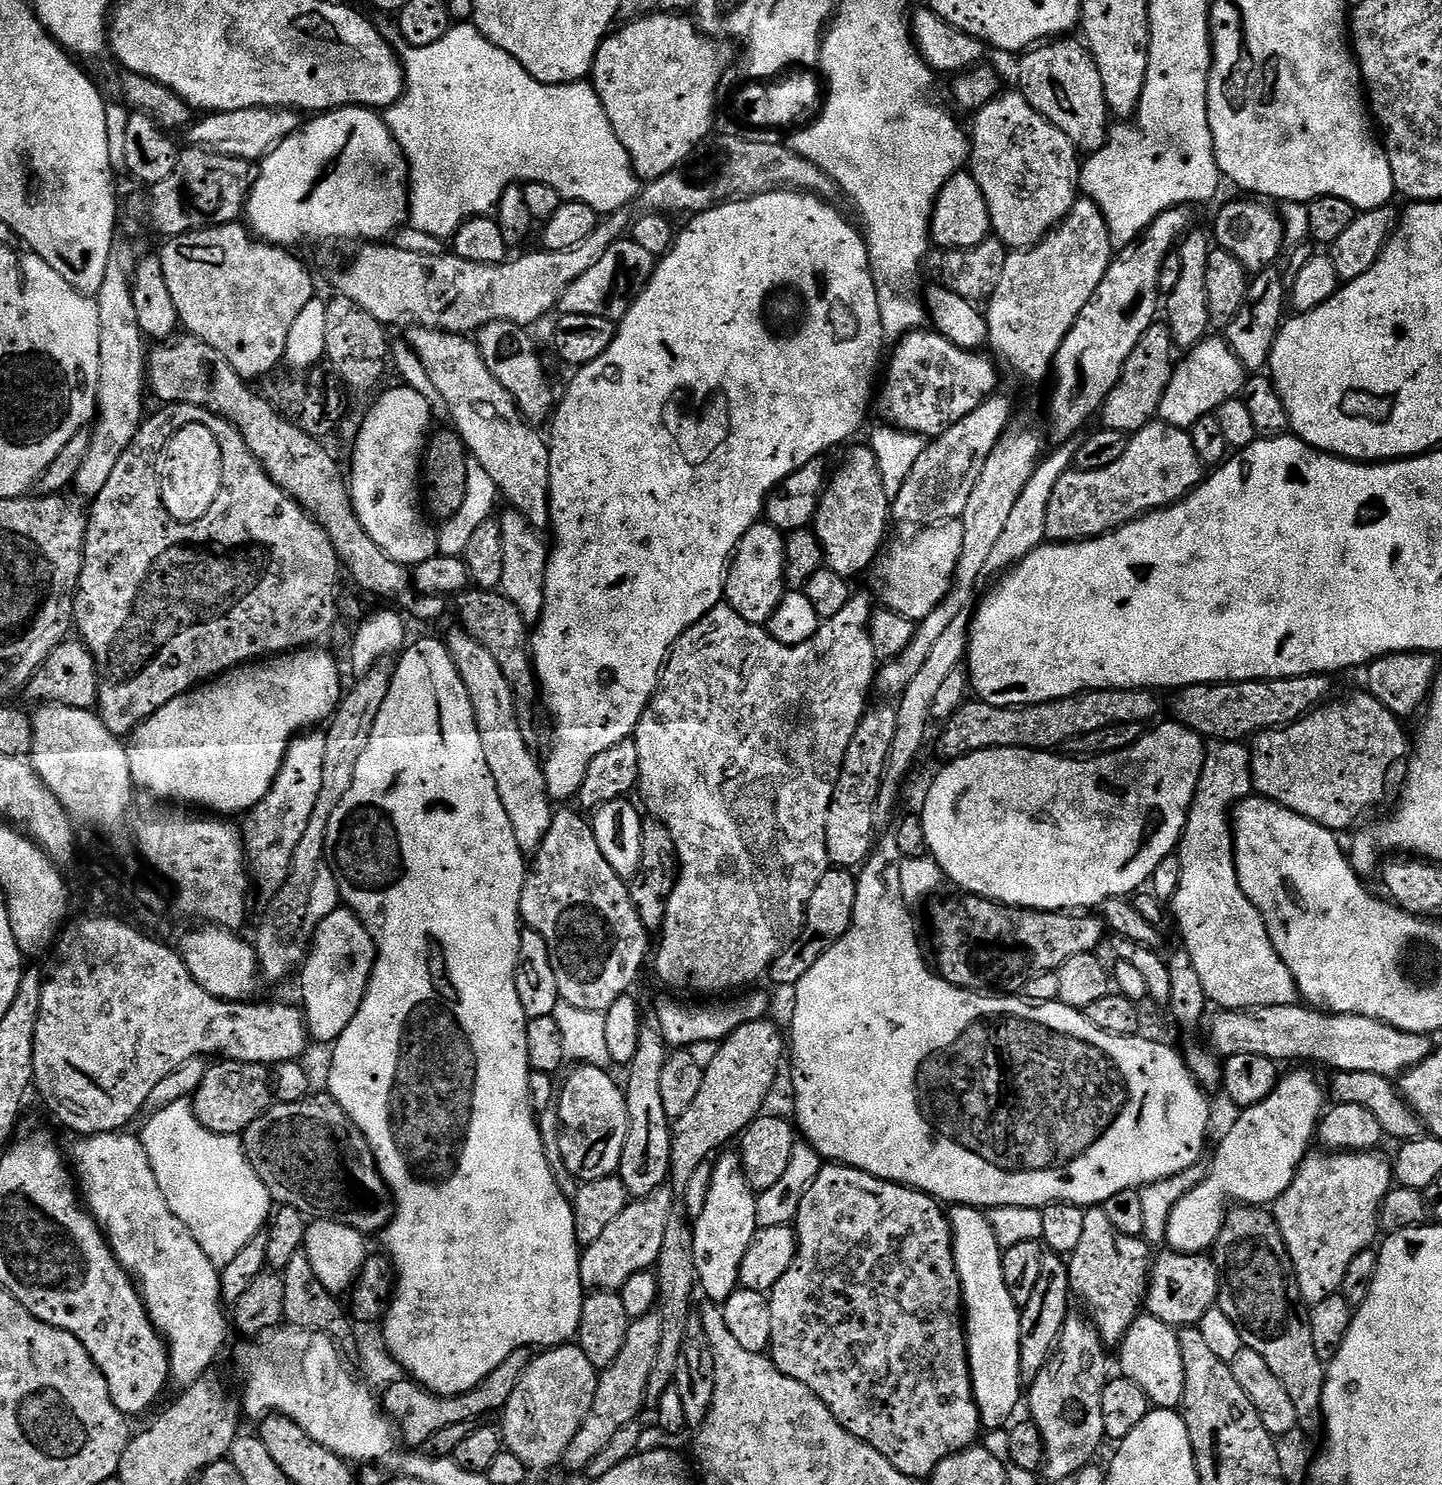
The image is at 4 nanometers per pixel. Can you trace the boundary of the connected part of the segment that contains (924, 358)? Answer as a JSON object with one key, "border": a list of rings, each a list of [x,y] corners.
{"border":[[[935,330],[908,332],[895,341],[893,348],[896,349],[893,350],[892,357],[891,352],[887,357],[886,371],[882,376],[884,389],[881,392],[879,389],[874,400],[875,411],[876,408],[880,411],[880,416],[884,419],[881,421],[885,425],[900,428],[904,432],[915,432],[917,436],[935,438],[962,422],[966,414],[978,410],[978,406],[982,406],[982,402],[997,391],[996,383],[999,382],[1000,376],[996,373],[997,361],[991,355],[983,356],[985,353],[980,350],[962,350]]]}

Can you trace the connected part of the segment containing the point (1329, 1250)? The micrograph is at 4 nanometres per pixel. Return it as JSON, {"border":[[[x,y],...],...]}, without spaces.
{"border":[[[1316,1150],[1309,1151],[1308,1155],[1304,1157],[1303,1162],[1296,1167],[1294,1178],[1290,1182],[1290,1186],[1280,1197],[1274,1202],[1274,1215],[1278,1222],[1278,1230],[1282,1232],[1282,1238],[1286,1244],[1286,1250],[1292,1259],[1294,1266],[1294,1274],[1298,1282],[1298,1290],[1300,1291],[1300,1299],[1304,1301],[1305,1305],[1311,1306],[1322,1302],[1322,1298],[1330,1298],[1337,1295],[1342,1286],[1342,1282],[1346,1278],[1346,1269],[1350,1266],[1350,1262],[1354,1262],[1354,1258],[1358,1258],[1358,1254],[1362,1254],[1362,1250],[1373,1247],[1377,1242],[1376,1232],[1381,1231],[1380,1226],[1380,1207],[1386,1198],[1386,1194],[1392,1191],[1394,1187],[1394,1168],[1384,1156],[1379,1156],[1379,1151],[1373,1150],[1371,1152],[1353,1152],[1351,1150],[1320,1150],[1324,1152],[1316,1152]]]}

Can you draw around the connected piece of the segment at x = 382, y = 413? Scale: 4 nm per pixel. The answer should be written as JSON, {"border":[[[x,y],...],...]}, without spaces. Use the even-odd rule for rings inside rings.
{"border":[[[407,386],[392,388],[385,396],[375,397],[376,405],[367,409],[364,424],[356,436],[350,468],[352,505],[370,538],[382,546],[382,550],[394,562],[415,566],[437,555],[437,529],[428,525],[429,517],[422,507],[422,460],[430,439],[428,427],[434,422],[432,408],[427,399]]]}

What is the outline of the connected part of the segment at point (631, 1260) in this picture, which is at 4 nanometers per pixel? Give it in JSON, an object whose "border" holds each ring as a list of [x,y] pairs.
{"border":[[[668,1186],[654,1190],[649,1196],[633,1199],[626,1210],[606,1226],[606,1231],[589,1248],[581,1251],[580,1277],[585,1289],[617,1291],[630,1282],[634,1274],[647,1272],[655,1265],[662,1250],[662,1238],[666,1238],[668,1219],[674,1214],[672,1199],[674,1193]]]}

